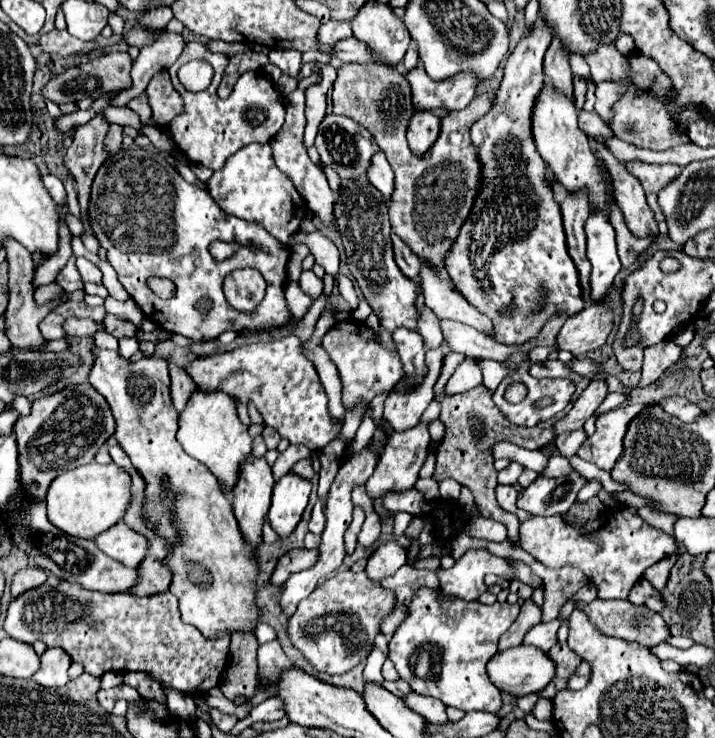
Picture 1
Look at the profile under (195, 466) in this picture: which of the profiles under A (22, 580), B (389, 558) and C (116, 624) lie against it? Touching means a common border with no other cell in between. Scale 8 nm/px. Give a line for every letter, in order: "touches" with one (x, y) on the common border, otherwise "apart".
A: apart
B: apart
C: touches (191, 623)

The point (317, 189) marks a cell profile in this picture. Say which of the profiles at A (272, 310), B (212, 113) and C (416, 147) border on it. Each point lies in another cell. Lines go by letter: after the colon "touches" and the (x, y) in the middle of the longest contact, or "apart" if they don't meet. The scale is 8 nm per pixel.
A: apart
B: touches (284, 120)
C: apart

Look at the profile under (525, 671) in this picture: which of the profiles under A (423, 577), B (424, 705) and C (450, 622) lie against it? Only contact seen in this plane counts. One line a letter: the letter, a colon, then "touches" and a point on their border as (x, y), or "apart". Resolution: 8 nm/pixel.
A: apart
B: apart
C: touches (488, 674)

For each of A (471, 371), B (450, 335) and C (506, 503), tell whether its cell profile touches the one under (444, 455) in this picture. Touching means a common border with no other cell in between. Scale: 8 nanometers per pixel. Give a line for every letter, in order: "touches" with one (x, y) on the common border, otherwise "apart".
A: touches (460, 392)
B: touches (458, 352)
C: touches (504, 508)

